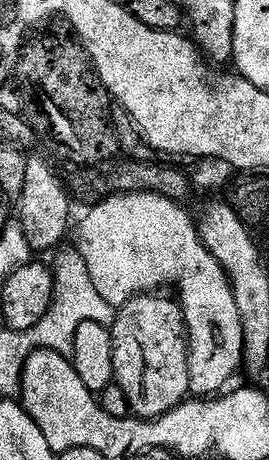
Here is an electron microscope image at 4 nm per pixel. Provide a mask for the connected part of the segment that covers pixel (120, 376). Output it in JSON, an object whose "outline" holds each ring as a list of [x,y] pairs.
{"outline":[[[141,294],[119,305],[111,326],[114,346],[114,383],[126,394],[133,417],[156,420],[162,414],[183,404],[190,392],[188,369],[188,337],[184,326],[184,311],[175,299],[163,300],[160,294]]]}

